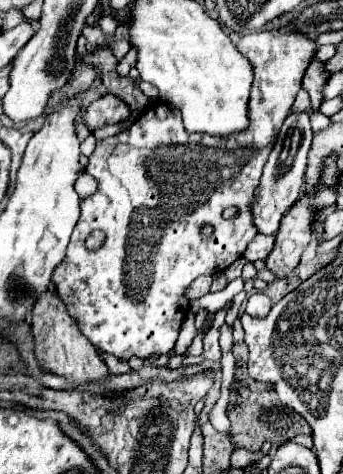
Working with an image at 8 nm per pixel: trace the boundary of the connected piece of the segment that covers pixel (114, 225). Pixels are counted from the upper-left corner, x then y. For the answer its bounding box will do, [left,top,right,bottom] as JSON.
[52,30,318,360]

